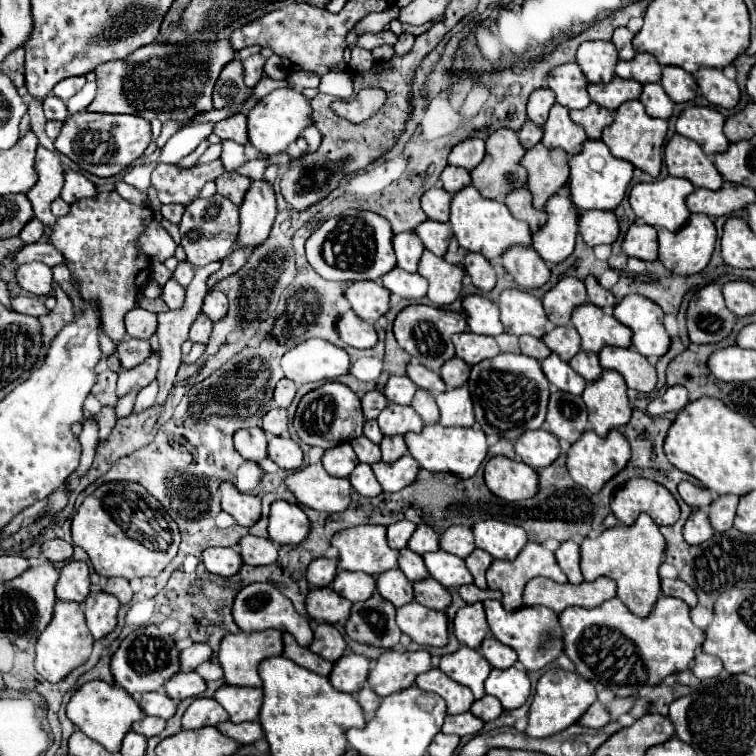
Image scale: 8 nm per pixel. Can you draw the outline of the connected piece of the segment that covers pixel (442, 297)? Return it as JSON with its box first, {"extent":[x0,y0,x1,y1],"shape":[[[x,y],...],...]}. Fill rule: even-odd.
{"extent":[418,249,464,307],"shape":[[[428,249],[420,257],[418,273],[428,279],[428,299],[436,307],[450,305],[460,295],[464,271],[458,265],[446,263],[442,257],[436,257]]]}

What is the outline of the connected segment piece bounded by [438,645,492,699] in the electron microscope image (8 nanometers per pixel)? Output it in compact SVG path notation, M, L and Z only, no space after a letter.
M462 645L456 653L442 655L438 669L444 671L456 683L470 687L470 691L474 693L474 699L482 699L484 697L484 681L492 667L482 657L480 651Z

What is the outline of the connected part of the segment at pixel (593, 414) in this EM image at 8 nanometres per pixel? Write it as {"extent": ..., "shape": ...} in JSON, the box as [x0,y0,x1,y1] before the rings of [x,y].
{"extent":[582,369,632,437],"shape":[[[604,369],[600,381],[588,383],[582,399],[588,407],[590,429],[600,437],[606,437],[610,429],[622,427],[630,421],[632,409],[626,397],[626,385],[614,369]]]}

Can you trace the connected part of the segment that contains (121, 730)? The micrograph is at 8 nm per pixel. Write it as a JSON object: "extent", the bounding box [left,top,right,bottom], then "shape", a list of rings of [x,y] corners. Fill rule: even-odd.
{"extent":[66,681,144,753],"shape":[[[88,681],[68,701],[66,715],[82,733],[86,733],[90,739],[98,741],[102,747],[114,753],[120,751],[122,737],[130,731],[134,721],[140,721],[144,717],[144,711],[122,687],[108,685],[104,681]]]}

